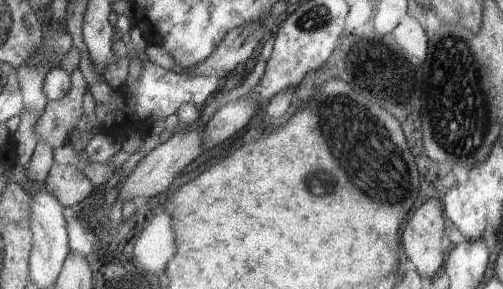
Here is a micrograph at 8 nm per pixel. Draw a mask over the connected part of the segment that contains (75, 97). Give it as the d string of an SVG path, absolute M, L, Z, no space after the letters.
M80 69L72 73L72 79L74 79L72 93L68 93L62 101L50 103L46 113L34 125L36 141L52 149L58 149L70 143L68 135L84 113L84 95L86 95L88 83Z

